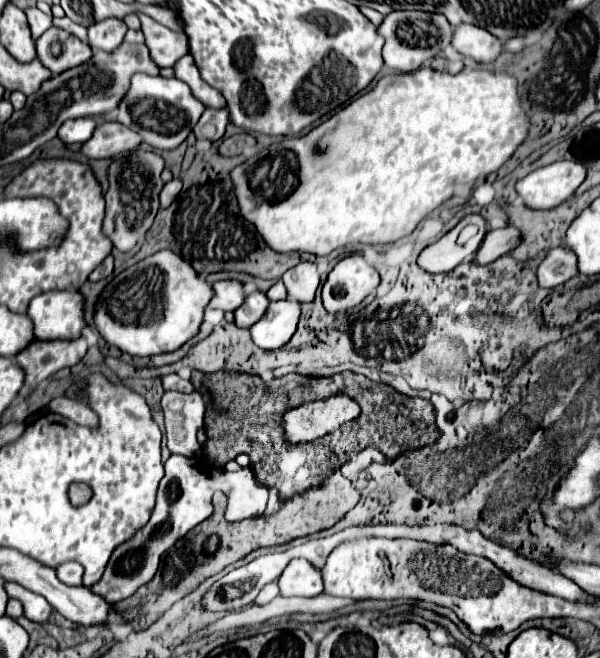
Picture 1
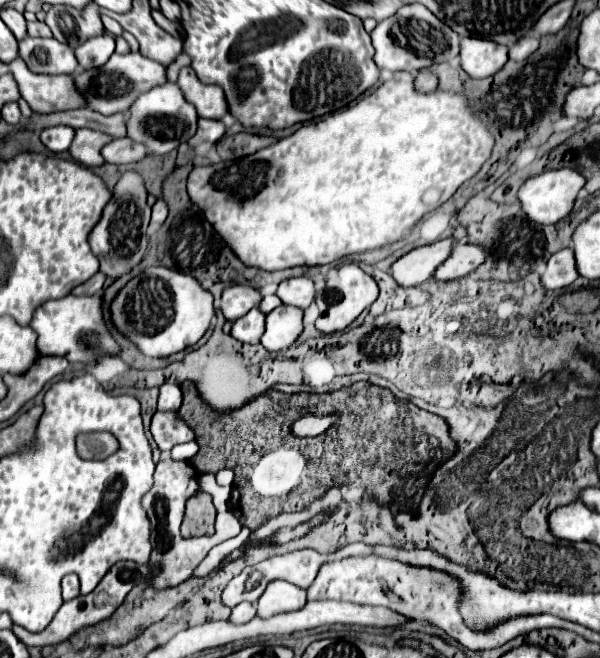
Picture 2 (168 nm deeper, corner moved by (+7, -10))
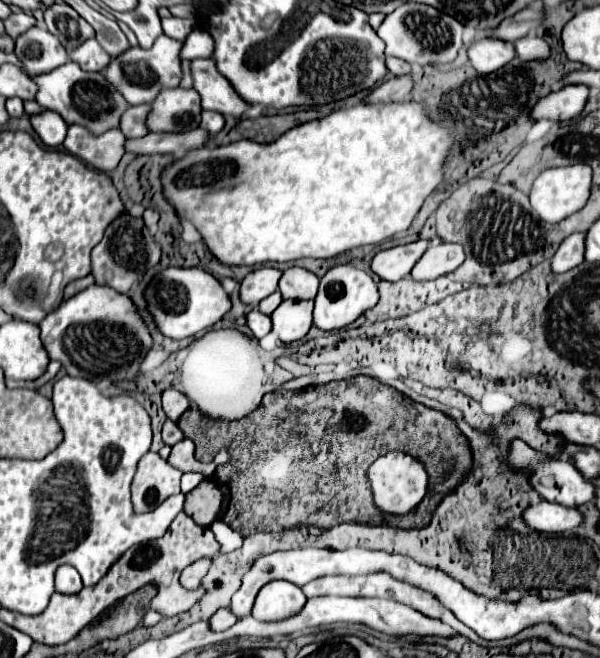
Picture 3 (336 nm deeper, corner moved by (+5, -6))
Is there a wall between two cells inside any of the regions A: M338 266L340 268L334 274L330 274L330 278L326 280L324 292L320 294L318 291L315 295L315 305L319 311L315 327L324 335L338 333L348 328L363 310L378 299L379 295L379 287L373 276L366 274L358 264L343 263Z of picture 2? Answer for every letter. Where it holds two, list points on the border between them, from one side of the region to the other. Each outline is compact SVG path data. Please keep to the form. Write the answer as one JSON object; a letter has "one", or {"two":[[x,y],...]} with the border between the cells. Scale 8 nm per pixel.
{"A":"one"}

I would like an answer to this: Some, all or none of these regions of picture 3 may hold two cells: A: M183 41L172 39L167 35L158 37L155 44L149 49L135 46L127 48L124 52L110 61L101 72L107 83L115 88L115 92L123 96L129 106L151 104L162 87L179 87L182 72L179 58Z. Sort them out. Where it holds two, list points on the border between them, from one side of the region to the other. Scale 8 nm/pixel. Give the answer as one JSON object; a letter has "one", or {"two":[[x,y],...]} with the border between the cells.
{"A":"one"}

